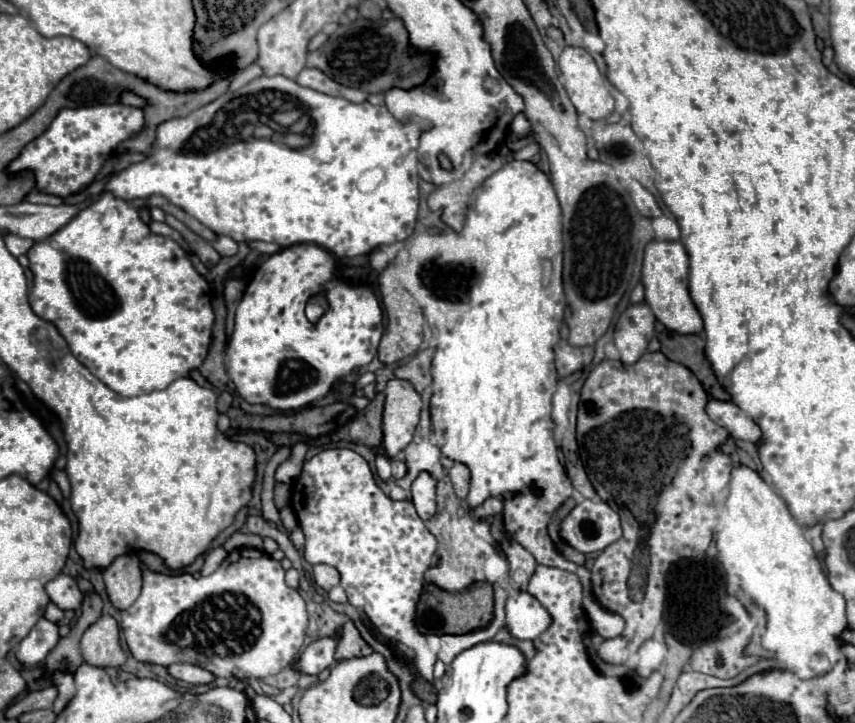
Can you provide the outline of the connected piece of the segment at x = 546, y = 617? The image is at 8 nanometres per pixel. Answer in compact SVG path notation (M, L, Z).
M513 593L505 605L507 629L515 639L535 639L551 625L549 611L529 593Z

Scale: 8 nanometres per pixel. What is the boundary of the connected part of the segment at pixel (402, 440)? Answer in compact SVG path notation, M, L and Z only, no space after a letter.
M389 379L385 395L383 447L385 455L393 457L413 439L413 431L421 413L421 397L405 379Z

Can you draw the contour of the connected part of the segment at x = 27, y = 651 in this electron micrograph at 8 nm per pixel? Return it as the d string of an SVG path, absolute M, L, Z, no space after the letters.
M41 617L39 623L29 631L29 635L19 643L15 655L23 665L37 665L47 657L47 653L57 645L57 641L57 625Z

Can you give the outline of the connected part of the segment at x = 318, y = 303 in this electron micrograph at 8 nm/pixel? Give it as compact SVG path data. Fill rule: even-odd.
M313 297L309 303L307 303L307 309L305 309L305 313L307 313L307 319L309 321L317 321L319 317L321 317L321 313L327 309L327 303L325 303L325 299L323 297Z

